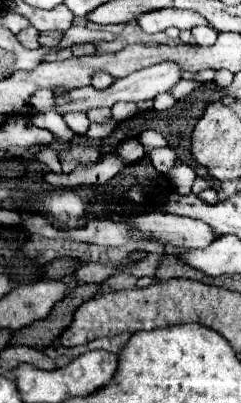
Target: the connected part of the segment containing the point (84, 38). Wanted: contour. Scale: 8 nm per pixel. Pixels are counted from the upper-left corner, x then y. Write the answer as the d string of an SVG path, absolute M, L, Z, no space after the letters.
M70 27L62 39L62 49L70 47L74 43L98 43L98 41L112 41L116 39L114 33L108 31L90 31L86 27Z

